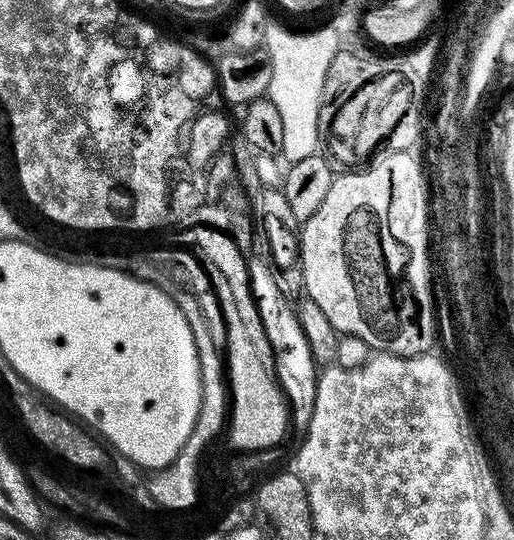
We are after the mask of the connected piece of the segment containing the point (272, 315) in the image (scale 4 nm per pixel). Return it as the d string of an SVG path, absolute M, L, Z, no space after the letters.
M261 253L246 255L247 271L251 277L251 295L255 298L261 324L265 324L265 336L273 348L275 357L275 374L279 378L279 387L289 403L289 422L292 427L305 428L311 422L317 392L317 367L313 352L309 352L309 340L301 332L299 315L292 299L284 296L273 281L269 268L261 261Z

